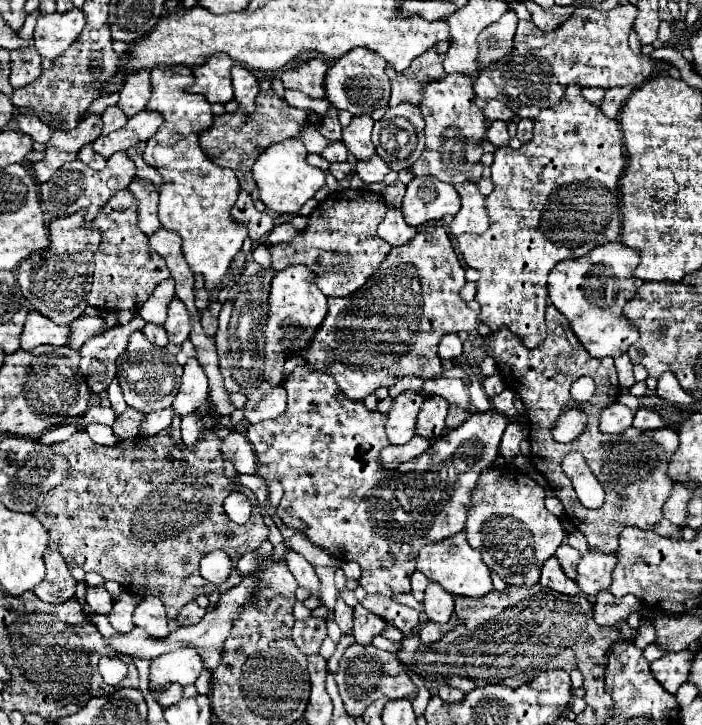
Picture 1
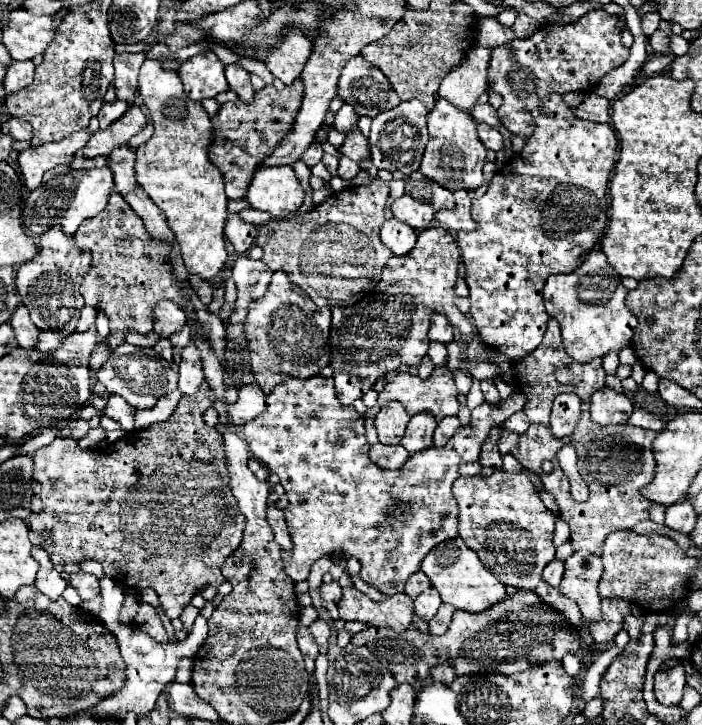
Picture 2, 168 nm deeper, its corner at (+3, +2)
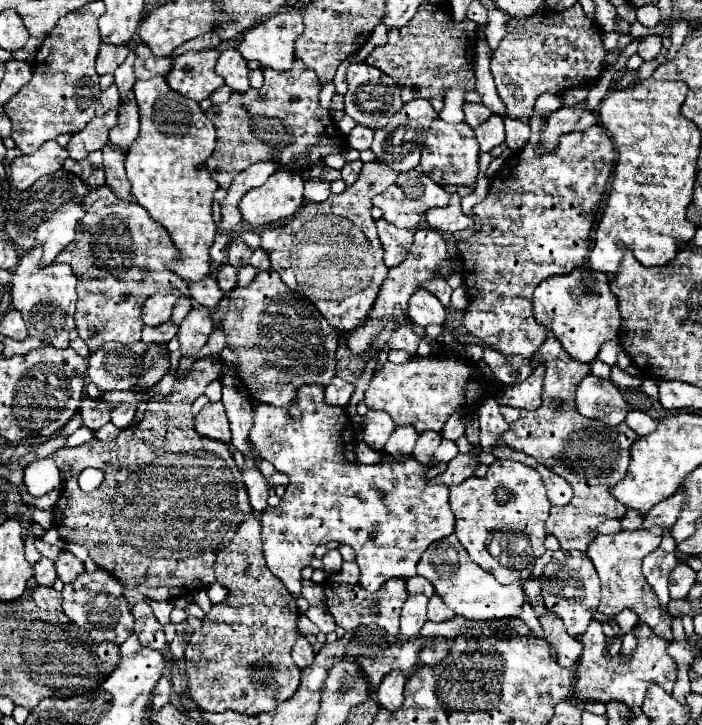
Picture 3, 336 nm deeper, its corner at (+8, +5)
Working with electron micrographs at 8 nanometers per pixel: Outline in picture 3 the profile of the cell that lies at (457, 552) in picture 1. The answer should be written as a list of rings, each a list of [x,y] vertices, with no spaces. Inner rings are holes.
[[[454,535],[444,537],[436,543],[432,543],[422,559],[418,561],[418,575],[424,575],[436,589],[436,595],[460,617],[472,619],[472,621],[488,621],[488,619],[508,619],[508,617],[520,617],[524,593],[520,583],[502,585],[494,579],[492,573],[482,569],[478,563],[474,563],[468,555],[468,551],[458,543]]]

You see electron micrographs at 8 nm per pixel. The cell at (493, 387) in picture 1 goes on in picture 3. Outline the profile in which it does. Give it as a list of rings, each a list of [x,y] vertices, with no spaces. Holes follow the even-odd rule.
[[[494,395],[484,397],[478,407],[480,415],[480,445],[482,449],[492,449],[502,439],[502,435],[510,429],[510,425],[504,421],[500,413],[500,405],[496,403]]]

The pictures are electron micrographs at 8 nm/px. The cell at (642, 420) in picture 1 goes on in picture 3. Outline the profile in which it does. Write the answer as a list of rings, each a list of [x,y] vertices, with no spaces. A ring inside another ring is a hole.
[[[630,409],[628,415],[626,415],[626,425],[636,431],[638,435],[648,435],[652,431],[656,431],[656,421],[652,417],[648,417],[646,413],[642,411],[636,411],[636,409]]]

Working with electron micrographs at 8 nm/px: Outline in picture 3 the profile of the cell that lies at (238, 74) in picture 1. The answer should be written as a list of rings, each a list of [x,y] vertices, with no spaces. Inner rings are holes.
[[[224,49],[218,57],[218,63],[216,63],[216,73],[220,77],[224,77],[226,85],[232,89],[232,91],[238,91],[238,93],[244,93],[250,89],[250,83],[248,83],[248,65],[246,65],[246,59],[240,55],[238,49]]]

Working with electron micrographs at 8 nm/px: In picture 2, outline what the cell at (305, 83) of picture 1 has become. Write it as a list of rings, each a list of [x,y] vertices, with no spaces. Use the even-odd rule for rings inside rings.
[[[293,28],[285,34],[281,46],[275,46],[265,54],[263,62],[283,84],[293,84],[301,76],[301,70],[311,56],[311,48],[313,40],[303,30]]]

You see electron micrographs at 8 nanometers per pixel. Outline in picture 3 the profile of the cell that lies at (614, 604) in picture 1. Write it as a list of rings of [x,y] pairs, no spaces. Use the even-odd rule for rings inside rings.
[[[592,619],[586,633],[580,635],[580,643],[584,645],[582,661],[578,667],[578,681],[574,685],[574,695],[582,701],[624,701],[628,707],[640,707],[644,695],[652,681],[660,683],[666,691],[672,691],[678,675],[676,661],[666,653],[668,641],[657,636],[648,625],[639,622],[636,625],[637,647],[630,657],[606,655],[606,635],[602,631],[600,621]]]

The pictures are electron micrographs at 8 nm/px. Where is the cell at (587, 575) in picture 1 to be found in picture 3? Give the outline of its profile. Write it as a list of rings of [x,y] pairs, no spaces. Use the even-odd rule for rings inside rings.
[[[554,551],[550,565],[542,573],[542,597],[550,611],[556,611],[564,619],[570,635],[582,635],[600,603],[600,581],[590,557],[582,551]]]

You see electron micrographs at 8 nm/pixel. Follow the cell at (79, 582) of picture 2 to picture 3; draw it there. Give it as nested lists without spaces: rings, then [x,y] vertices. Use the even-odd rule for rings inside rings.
[[[62,551],[62,555],[56,559],[56,573],[62,579],[62,583],[74,583],[78,575],[84,573],[84,563],[78,561],[72,553]]]

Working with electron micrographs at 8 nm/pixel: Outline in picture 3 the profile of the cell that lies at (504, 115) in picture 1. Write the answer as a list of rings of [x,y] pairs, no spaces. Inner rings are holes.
[[[464,103],[464,113],[466,113],[466,123],[474,129],[476,125],[480,125],[482,121],[486,121],[490,115],[492,115],[492,111],[486,107],[486,105],[482,105],[482,103]]]

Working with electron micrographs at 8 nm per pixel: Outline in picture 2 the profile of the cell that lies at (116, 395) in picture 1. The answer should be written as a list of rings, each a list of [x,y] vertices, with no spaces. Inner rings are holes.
[[[111,396],[109,398],[109,404],[105,408],[105,416],[117,420],[123,426],[123,430],[135,430],[135,426],[133,426],[135,410],[119,396]]]

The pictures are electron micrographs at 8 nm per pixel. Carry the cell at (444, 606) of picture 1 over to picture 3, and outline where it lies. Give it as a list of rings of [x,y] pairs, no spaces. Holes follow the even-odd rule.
[[[414,595],[406,599],[400,613],[400,637],[404,639],[418,637],[422,625],[426,623],[426,605],[428,605],[426,595]]]

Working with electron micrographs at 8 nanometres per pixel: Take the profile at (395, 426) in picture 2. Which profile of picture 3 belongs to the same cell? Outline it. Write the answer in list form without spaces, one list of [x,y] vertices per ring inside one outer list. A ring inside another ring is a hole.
[[[368,411],[366,425],[362,425],[362,427],[366,429],[364,443],[368,443],[372,449],[382,449],[390,437],[390,433],[396,429],[396,423],[386,411]]]

